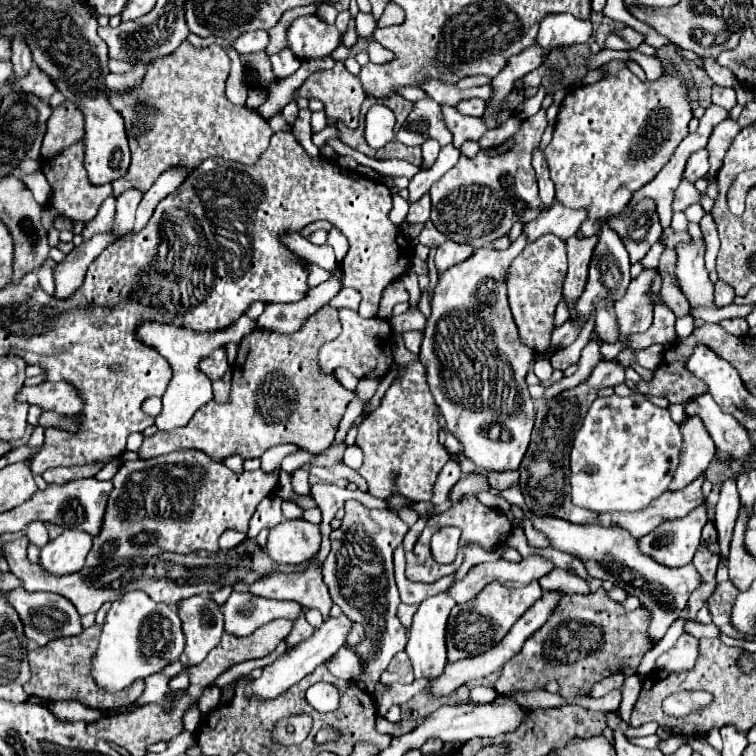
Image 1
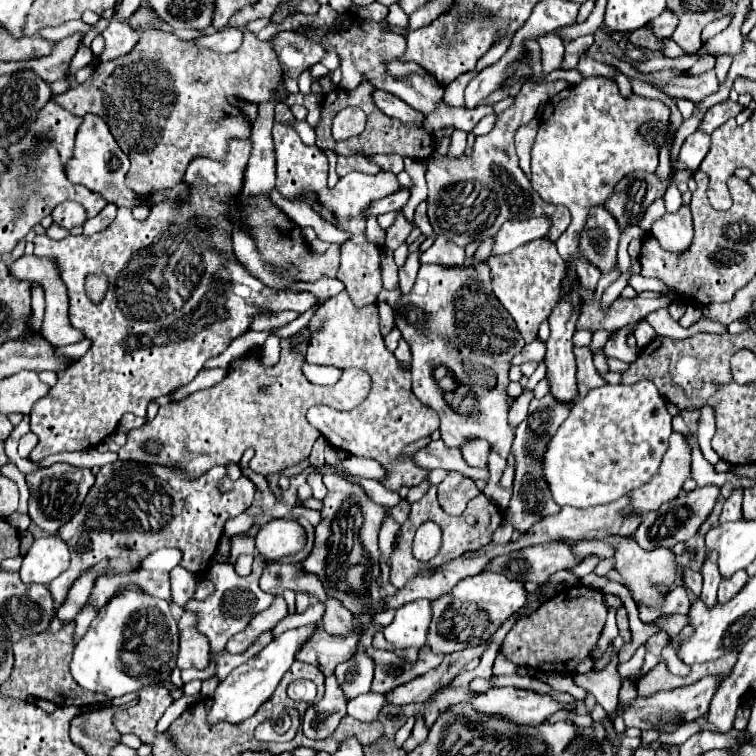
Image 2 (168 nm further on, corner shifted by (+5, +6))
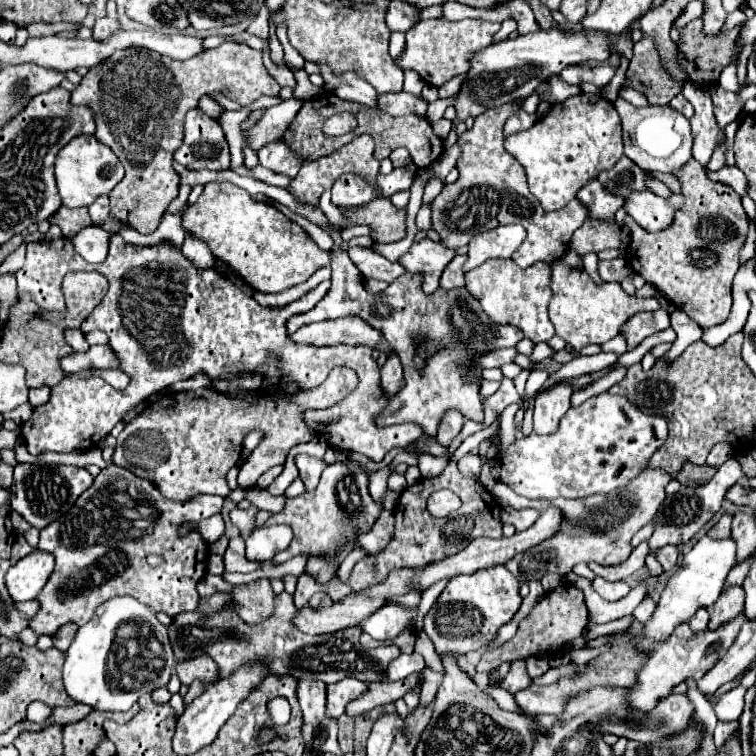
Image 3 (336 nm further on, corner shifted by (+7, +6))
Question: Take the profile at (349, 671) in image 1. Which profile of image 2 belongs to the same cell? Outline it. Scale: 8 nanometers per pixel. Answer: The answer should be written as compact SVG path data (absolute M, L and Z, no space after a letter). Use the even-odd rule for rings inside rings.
M334 675L325 680L325 688L322 700L310 706L308 712L304 714L302 730L308 738L330 736L336 730L340 718L346 714L348 700Z

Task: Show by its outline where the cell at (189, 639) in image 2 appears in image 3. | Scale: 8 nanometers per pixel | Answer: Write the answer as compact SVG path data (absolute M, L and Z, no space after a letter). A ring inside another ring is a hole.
M190 658L190 662L178 662L176 674L186 686L190 686L194 680L200 680L204 686L212 686L220 680L218 666L212 658Z

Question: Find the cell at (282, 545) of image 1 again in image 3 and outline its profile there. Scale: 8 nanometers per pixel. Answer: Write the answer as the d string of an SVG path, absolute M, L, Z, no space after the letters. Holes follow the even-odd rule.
M262 526L246 538L246 558L250 562L272 560L278 552L286 550L292 540L290 526Z

